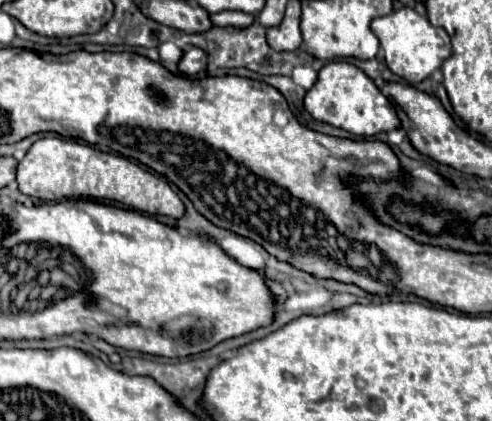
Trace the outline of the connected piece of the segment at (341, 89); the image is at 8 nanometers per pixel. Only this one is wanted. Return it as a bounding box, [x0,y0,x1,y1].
[305,62,401,136]

